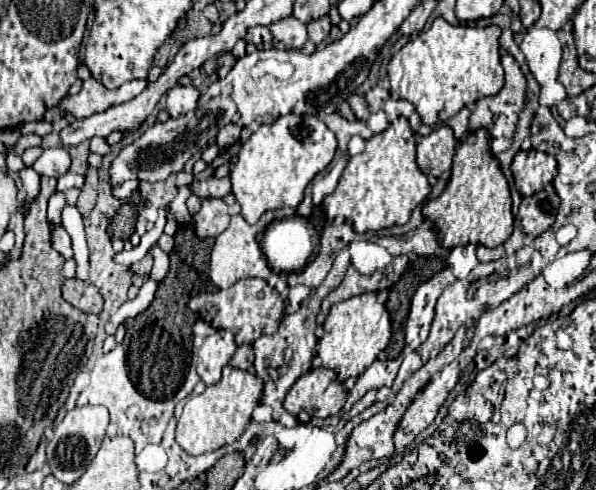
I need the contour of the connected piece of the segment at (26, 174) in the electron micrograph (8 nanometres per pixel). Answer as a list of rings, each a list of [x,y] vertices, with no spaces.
[[[26,167],[26,169],[20,171],[20,179],[22,179],[22,185],[26,189],[26,205],[24,205],[24,215],[26,215],[28,209],[30,209],[30,203],[38,197],[38,191],[40,191],[40,175],[32,167]]]

